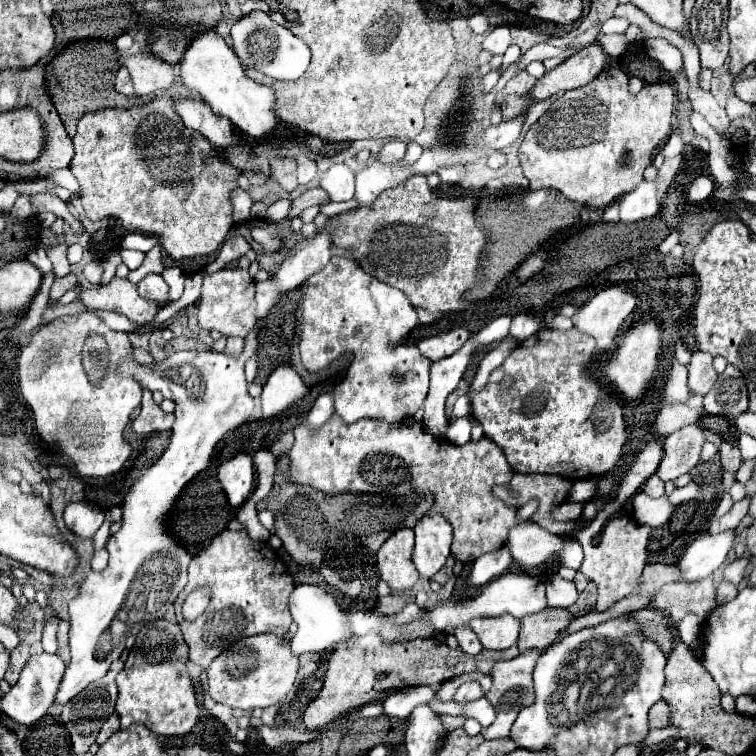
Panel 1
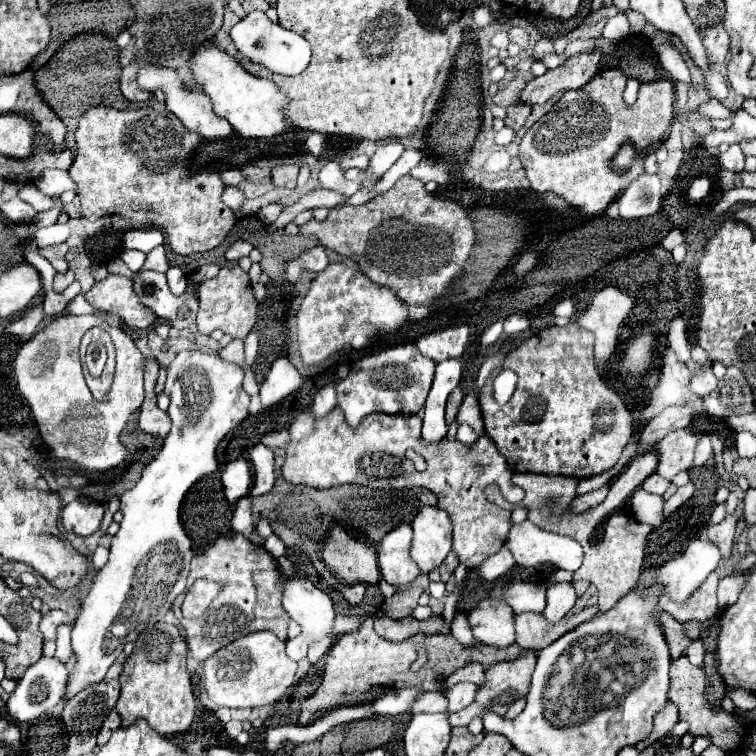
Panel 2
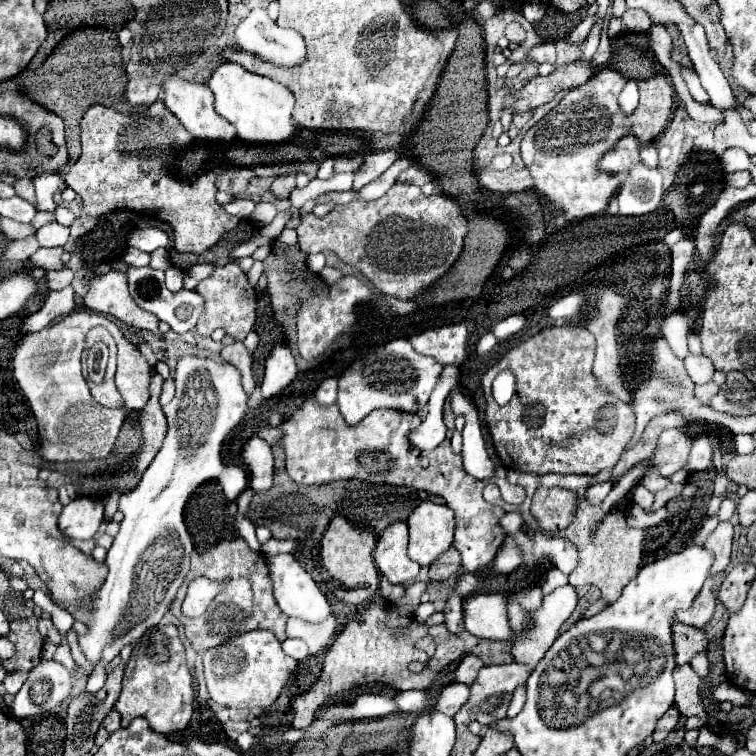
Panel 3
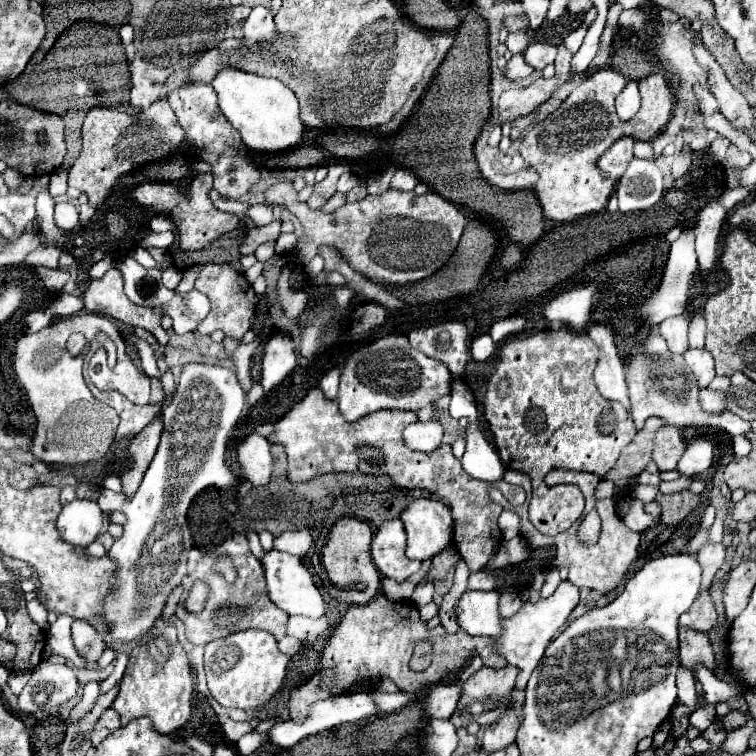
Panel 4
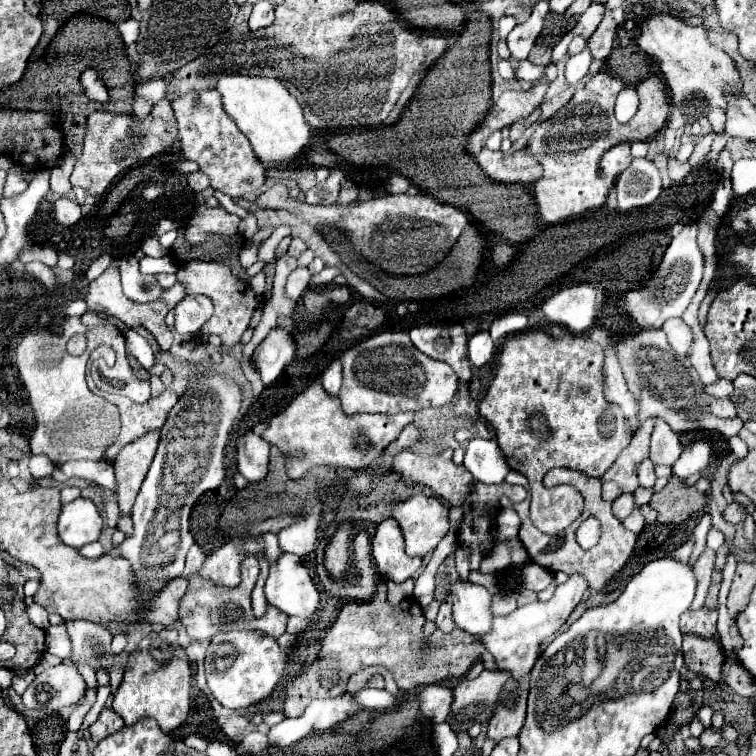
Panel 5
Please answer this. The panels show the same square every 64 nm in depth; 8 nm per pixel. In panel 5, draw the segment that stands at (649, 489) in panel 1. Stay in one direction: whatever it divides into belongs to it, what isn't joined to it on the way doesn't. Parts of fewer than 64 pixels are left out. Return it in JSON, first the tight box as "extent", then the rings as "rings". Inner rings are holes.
{"extent":[638,458,656,488],"rings":[[[646,458],[646,460],[640,464],[640,468],[638,468],[638,480],[640,480],[640,486],[646,486],[646,488],[654,486],[654,482],[656,482],[656,472],[654,472],[654,464],[652,464],[650,458]]]}

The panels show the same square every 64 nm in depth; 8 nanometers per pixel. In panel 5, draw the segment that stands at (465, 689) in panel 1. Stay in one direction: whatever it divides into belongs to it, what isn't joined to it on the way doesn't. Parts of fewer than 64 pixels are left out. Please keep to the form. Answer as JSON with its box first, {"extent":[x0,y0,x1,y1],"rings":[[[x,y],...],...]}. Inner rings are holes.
{"extent":[420,684,454,722],"rings":[[[440,684],[426,686],[420,692],[420,712],[432,722],[444,722],[450,714],[454,692]]]}

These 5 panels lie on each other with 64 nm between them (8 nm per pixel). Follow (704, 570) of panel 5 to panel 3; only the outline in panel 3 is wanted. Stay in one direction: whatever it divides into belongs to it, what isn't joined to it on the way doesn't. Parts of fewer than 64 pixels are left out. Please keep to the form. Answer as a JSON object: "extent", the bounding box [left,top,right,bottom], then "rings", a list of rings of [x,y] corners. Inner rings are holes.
{"extent":[706,520,734,574],"rings":[[[726,520],[726,522],[720,522],[716,526],[716,530],[708,536],[706,548],[712,548],[712,552],[716,554],[712,574],[722,572],[724,568],[728,568],[730,552],[732,552],[732,534],[734,534],[734,524],[730,520]]]}

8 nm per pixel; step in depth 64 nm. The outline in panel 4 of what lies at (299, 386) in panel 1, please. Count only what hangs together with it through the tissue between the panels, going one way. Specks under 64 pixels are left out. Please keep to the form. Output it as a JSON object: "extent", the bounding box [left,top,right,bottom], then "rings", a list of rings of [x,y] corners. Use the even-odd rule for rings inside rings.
{"extent":[262,334,296,392],"rings":[[[274,334],[266,348],[262,358],[262,386],[266,392],[274,390],[278,384],[282,384],[296,368],[296,356],[294,356],[294,344],[292,338],[286,334]]]}

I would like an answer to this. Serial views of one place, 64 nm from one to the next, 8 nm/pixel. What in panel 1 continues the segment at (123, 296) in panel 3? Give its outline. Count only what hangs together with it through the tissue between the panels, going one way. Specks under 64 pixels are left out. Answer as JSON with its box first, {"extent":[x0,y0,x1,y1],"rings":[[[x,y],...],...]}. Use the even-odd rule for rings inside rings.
{"extent":[78,278,158,324],"rings":[[[114,278],[108,286],[100,286],[96,290],[78,286],[78,300],[86,310],[100,308],[120,312],[138,324],[151,322],[158,310],[157,305],[142,298],[136,290],[136,284],[128,282],[126,278]]]}

